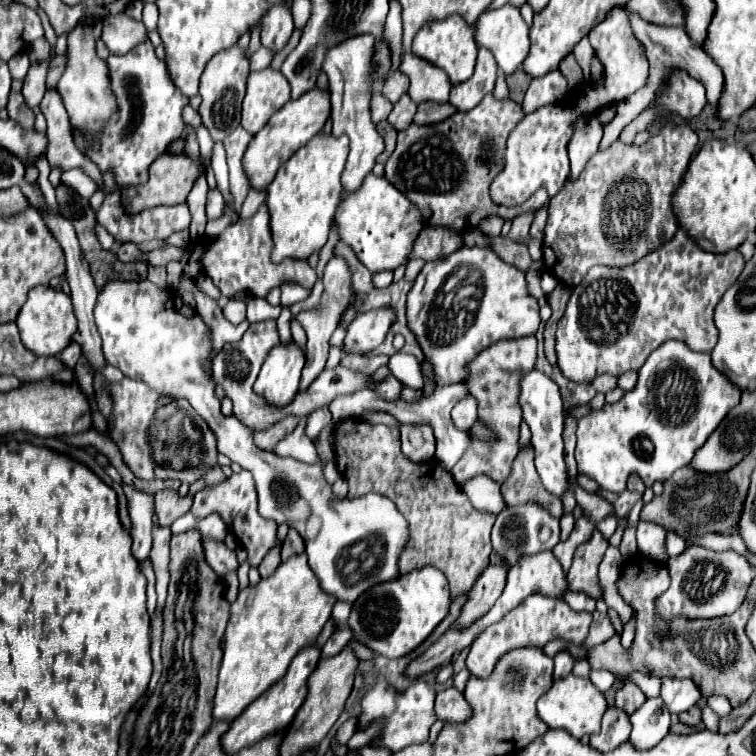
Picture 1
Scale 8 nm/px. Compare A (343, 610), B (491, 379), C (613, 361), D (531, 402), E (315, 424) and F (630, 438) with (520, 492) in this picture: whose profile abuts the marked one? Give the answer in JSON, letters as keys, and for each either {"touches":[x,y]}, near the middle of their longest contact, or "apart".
{"A":"apart","B":{"touches":[511,467]},"C":"apart","D":{"touches":[538,473]},"E":"apart","F":"apart"}

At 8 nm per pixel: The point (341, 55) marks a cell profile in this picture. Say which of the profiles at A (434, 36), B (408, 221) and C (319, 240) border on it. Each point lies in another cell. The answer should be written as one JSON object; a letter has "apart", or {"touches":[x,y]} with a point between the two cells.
{"A":"apart","B":{"touches":[360,183]},"C":{"touches":[346,157]}}

